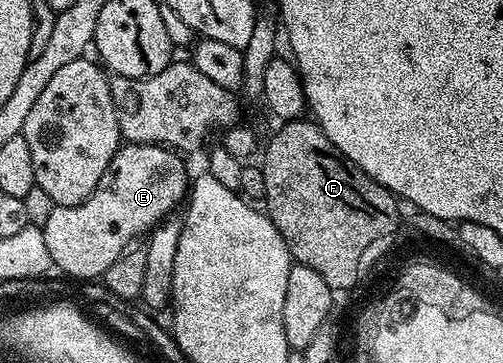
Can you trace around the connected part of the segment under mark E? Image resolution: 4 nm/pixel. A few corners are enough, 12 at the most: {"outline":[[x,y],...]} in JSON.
{"outline":[[126,143],[43,231],[67,275],[104,277],[182,207],[184,160]]}

